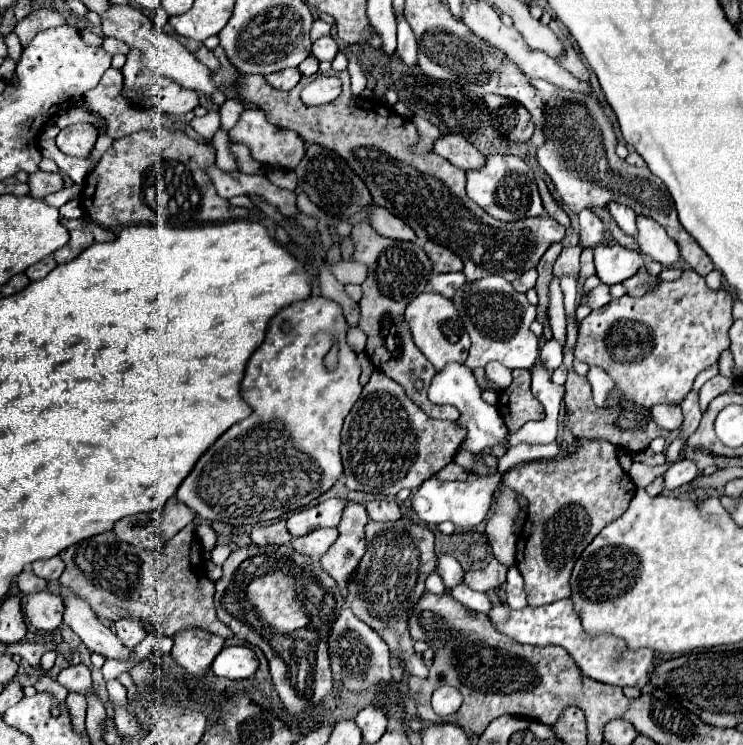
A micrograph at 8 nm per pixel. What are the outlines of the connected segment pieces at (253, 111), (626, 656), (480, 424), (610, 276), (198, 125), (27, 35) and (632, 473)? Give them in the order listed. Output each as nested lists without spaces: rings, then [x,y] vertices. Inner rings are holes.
[[[248,108],[248,110],[242,112],[238,124],[230,130],[230,140],[232,142],[244,142],[246,146],[250,146],[254,160],[258,160],[260,164],[276,166],[276,168],[294,170],[304,156],[302,138],[292,130],[284,130],[284,128],[278,128],[278,126],[270,124],[260,108]]]
[[[572,598],[558,600],[554,604],[538,606],[538,608],[522,608],[522,610],[510,610],[508,622],[504,624],[494,624],[494,628],[508,636],[514,638],[514,642],[520,644],[530,644],[536,646],[546,646],[548,644],[558,644],[568,650],[580,672],[588,678],[594,678],[596,682],[602,684],[614,684],[614,686],[634,686],[642,690],[648,684],[648,674],[652,670],[652,658],[654,652],[644,648],[644,650],[628,650],[626,642],[622,638],[612,638],[610,634],[600,634],[600,636],[590,636],[582,624],[580,616],[574,612]]]
[[[448,362],[448,366],[444,366],[444,370],[436,372],[436,376],[432,378],[432,384],[428,388],[428,398],[434,404],[452,404],[460,410],[460,418],[456,420],[456,426],[468,430],[466,438],[462,442],[462,446],[468,452],[480,454],[482,450],[486,450],[490,446],[508,446],[508,442],[506,442],[508,428],[504,426],[504,418],[500,416],[496,406],[486,404],[480,398],[480,386],[478,386],[472,370],[468,370],[468,366],[458,364],[458,362]]]
[[[598,244],[594,248],[596,276],[604,284],[618,284],[634,276],[640,266],[644,266],[644,256],[636,250],[628,250],[618,244]]]
[[[208,112],[206,116],[202,116],[202,118],[194,118],[192,122],[190,122],[190,126],[200,134],[200,136],[204,136],[204,138],[212,138],[214,136],[214,132],[220,128],[220,114],[218,112]]]
[[[44,8],[44,10],[36,10],[34,14],[30,14],[28,18],[24,18],[22,22],[18,22],[16,28],[14,28],[14,32],[20,38],[22,48],[26,48],[38,32],[42,32],[46,28],[52,28],[52,26],[60,26],[60,24],[66,24],[66,18],[60,16],[60,14],[56,14],[56,12],[52,12],[52,10]]]
[[[633,462],[628,472],[631,480],[634,482],[636,488],[646,488],[658,476],[663,475],[664,472],[672,465],[672,463],[665,463],[660,466],[648,466],[644,463]]]

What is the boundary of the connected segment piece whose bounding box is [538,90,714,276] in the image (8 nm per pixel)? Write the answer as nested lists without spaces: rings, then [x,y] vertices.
[[[560,90],[548,100],[548,118],[544,132],[548,138],[544,146],[538,148],[538,164],[552,178],[566,206],[570,206],[576,214],[582,208],[606,206],[612,200],[630,206],[636,214],[644,214],[664,226],[668,236],[678,244],[680,256],[690,264],[692,270],[696,270],[700,276],[706,276],[714,270],[708,254],[678,222],[674,200],[664,182],[656,178],[648,166],[630,166],[626,160],[616,156],[616,134],[596,96],[592,98],[570,90]]]

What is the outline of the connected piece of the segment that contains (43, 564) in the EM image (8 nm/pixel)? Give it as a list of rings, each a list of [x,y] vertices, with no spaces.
[[[60,556],[48,558],[48,560],[36,560],[32,564],[32,572],[44,580],[58,580],[64,572],[64,562]]]

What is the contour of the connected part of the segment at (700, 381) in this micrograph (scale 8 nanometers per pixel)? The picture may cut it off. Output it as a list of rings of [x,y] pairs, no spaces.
[[[715,363],[712,366],[705,369],[704,371],[702,371],[700,374],[698,374],[694,381],[692,389],[700,390],[703,384],[705,384],[710,378],[716,376],[718,373],[719,373],[718,365],[717,363]]]

